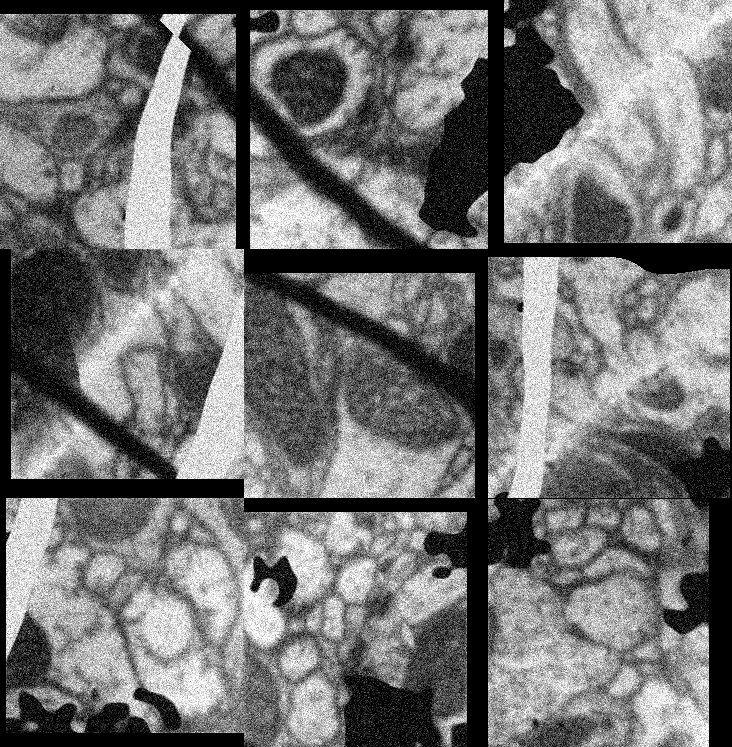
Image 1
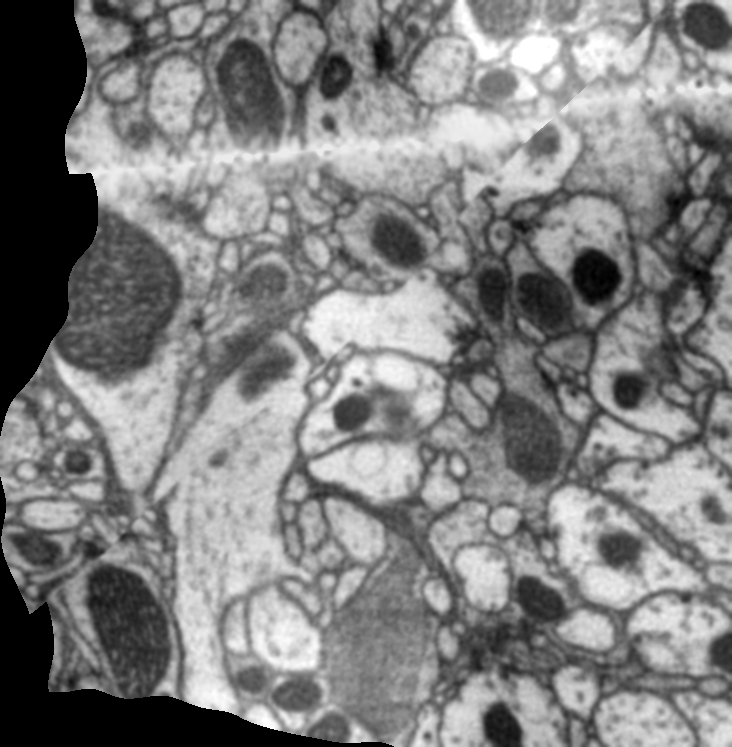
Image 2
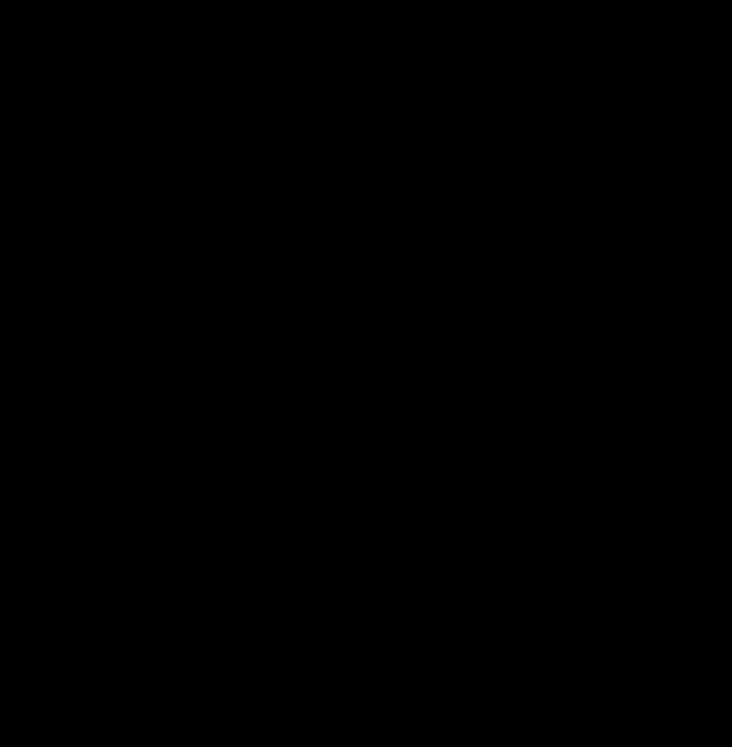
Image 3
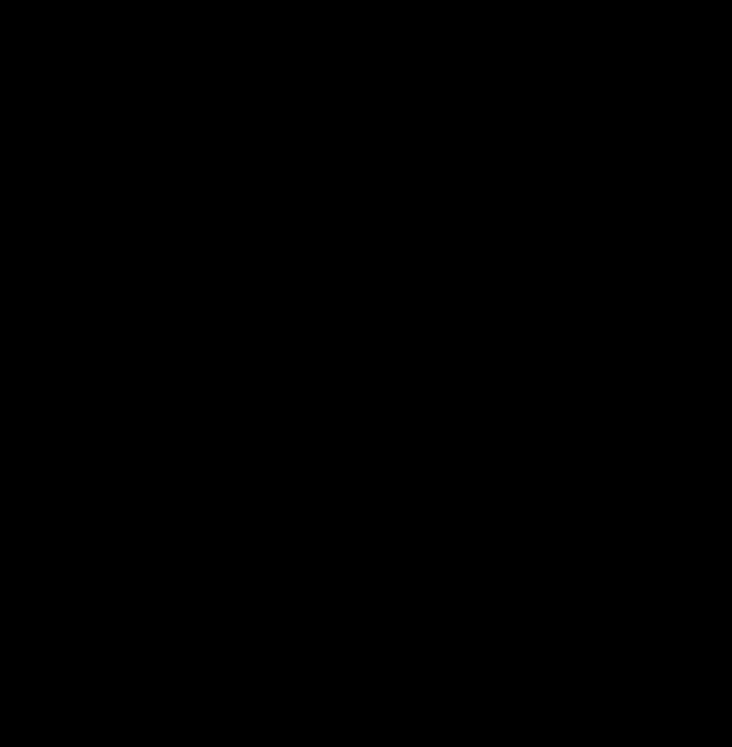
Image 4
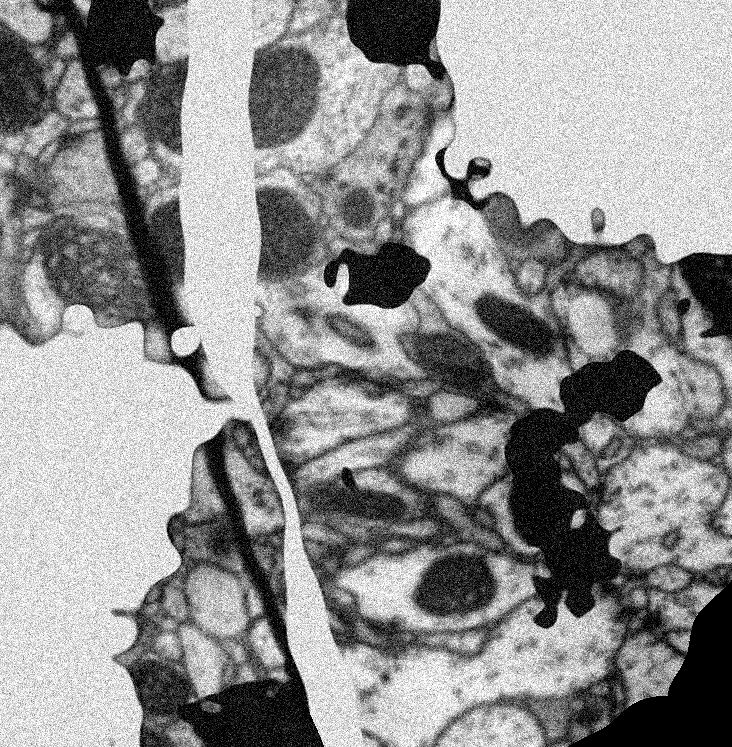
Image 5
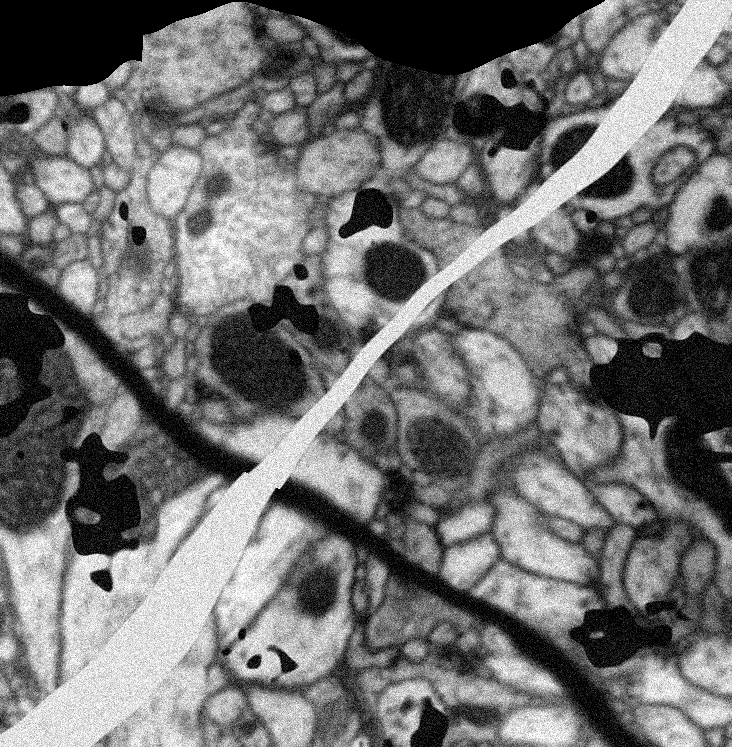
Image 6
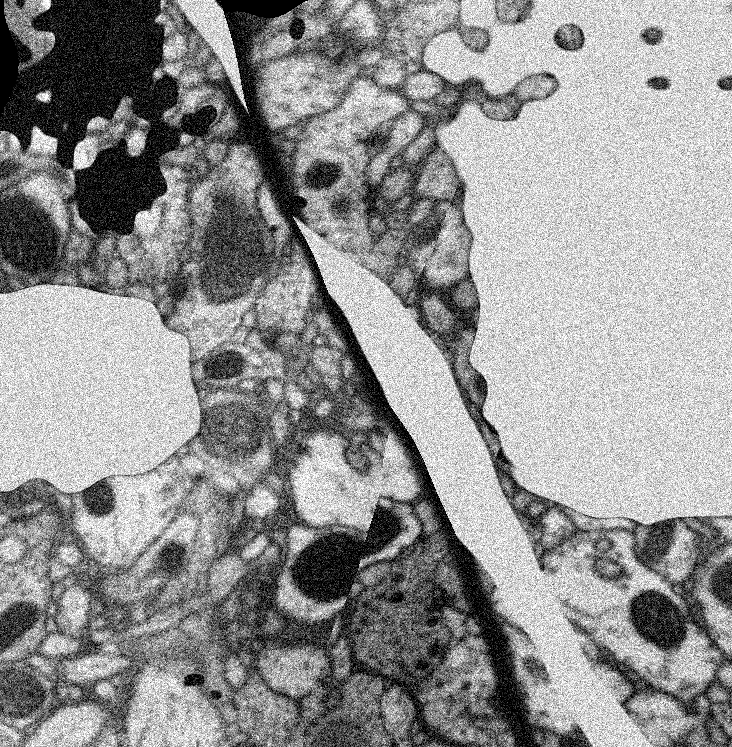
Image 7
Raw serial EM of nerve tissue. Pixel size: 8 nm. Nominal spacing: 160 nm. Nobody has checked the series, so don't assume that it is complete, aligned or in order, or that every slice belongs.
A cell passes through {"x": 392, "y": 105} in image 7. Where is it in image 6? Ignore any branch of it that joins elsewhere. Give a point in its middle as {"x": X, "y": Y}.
{"x": 234, "y": 232}

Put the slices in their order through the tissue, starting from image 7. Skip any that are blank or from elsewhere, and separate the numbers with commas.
7, 2, 6, 1, 5

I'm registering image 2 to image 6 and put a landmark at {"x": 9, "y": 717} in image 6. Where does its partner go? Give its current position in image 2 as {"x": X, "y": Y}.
{"x": 105, "y": 537}

